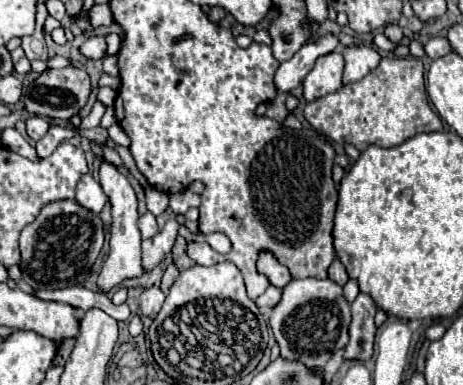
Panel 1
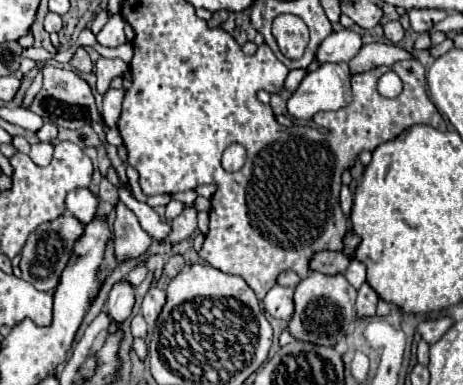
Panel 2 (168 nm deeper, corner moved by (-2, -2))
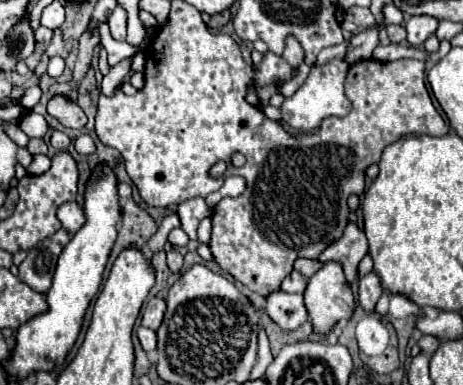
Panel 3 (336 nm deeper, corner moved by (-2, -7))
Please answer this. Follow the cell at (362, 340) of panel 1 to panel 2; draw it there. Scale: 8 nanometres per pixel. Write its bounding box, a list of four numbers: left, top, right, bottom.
[357,282,377,316]

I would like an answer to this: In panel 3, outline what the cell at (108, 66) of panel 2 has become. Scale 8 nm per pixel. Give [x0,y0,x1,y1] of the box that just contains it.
[99,21,137,67]

